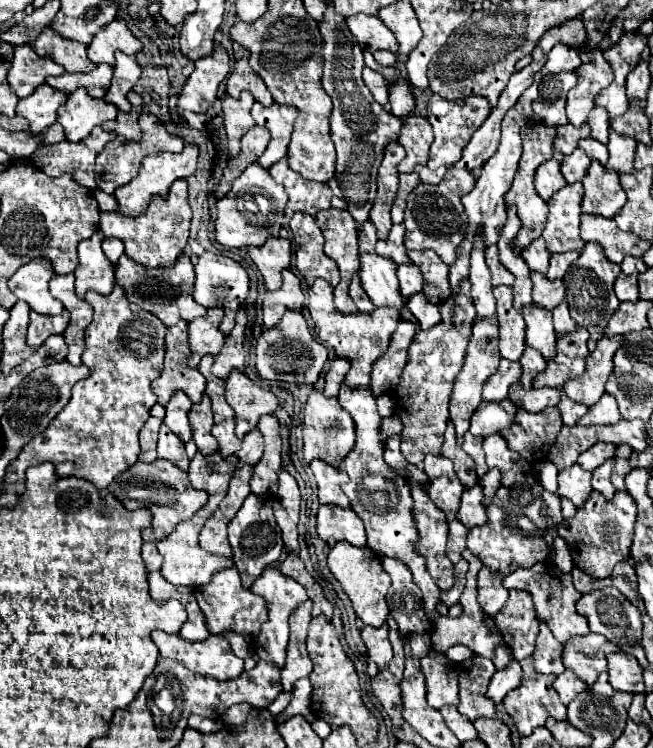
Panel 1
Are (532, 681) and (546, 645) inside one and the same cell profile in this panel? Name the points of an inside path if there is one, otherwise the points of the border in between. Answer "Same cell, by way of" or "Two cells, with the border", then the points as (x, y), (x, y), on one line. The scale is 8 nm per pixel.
Two cells, with the border (532, 656), (532, 661), (534, 662), (534, 669), (537, 672), (546, 675), (556, 675)

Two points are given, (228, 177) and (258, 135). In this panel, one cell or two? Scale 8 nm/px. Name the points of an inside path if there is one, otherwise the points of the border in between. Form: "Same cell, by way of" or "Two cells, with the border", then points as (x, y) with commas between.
Same cell, by way of (247, 156)

